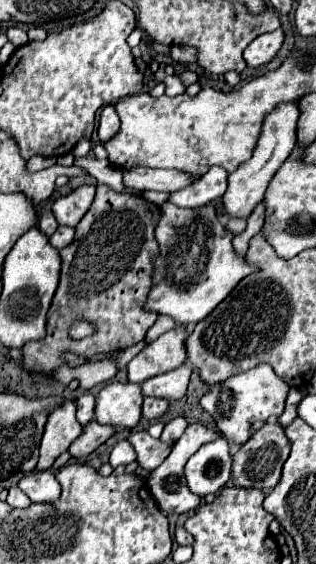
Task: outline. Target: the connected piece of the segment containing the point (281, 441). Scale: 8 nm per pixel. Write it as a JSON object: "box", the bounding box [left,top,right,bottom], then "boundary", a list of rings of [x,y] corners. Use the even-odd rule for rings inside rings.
{"box":[232,421,290,491],"boundary":[[[266,421],[258,431],[252,433],[252,437],[242,443],[242,447],[234,453],[234,465],[232,465],[232,477],[234,483],[240,487],[256,487],[262,491],[270,491],[276,487],[280,479],[280,471],[284,461],[290,453],[290,439],[284,433],[284,427],[278,421]]]}

